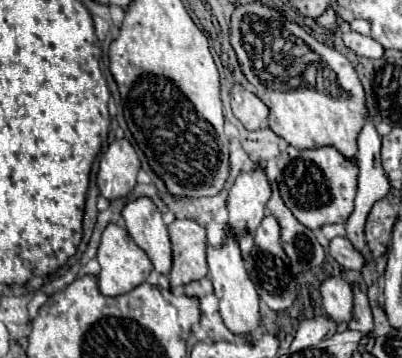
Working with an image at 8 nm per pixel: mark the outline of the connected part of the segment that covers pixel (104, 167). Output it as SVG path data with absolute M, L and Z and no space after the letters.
M115 139L101 155L97 185L99 191L109 199L125 197L135 187L135 177L141 163L135 147L127 139Z

